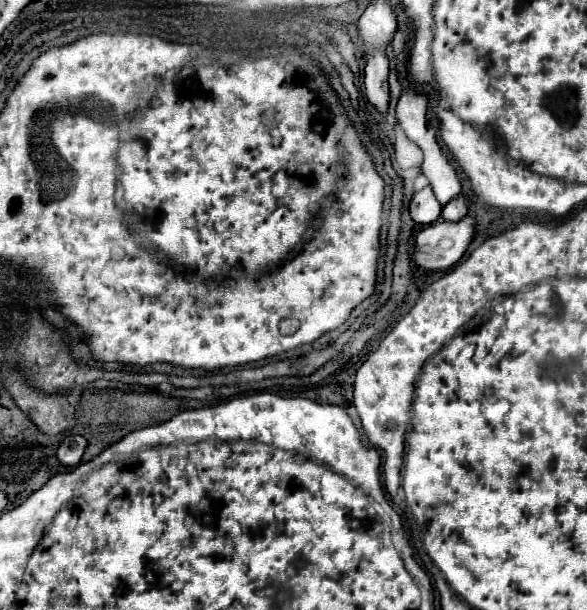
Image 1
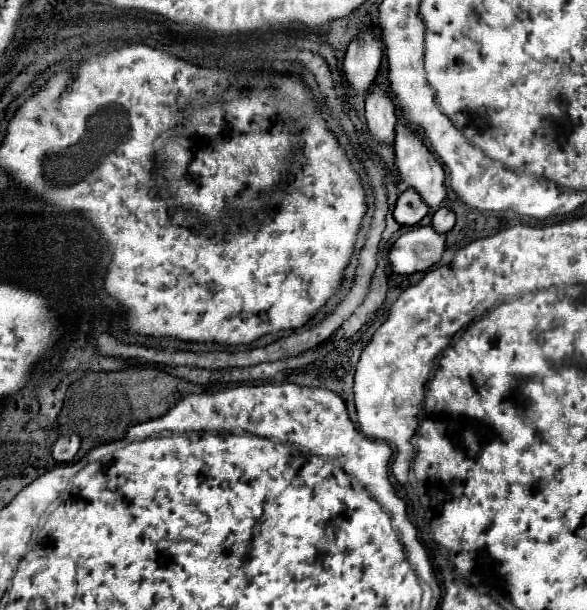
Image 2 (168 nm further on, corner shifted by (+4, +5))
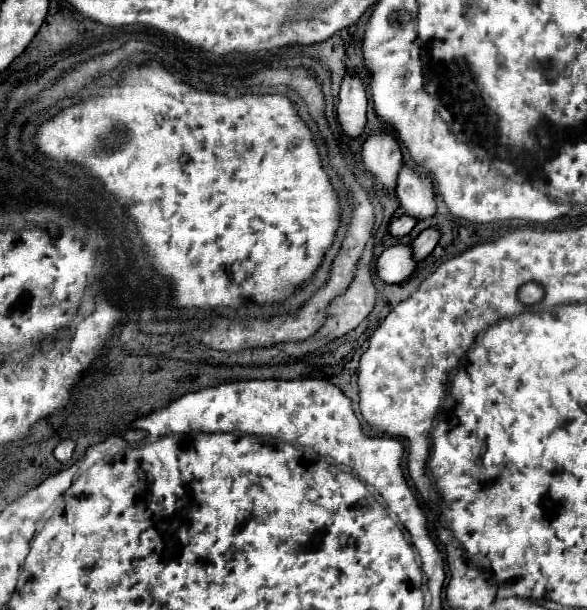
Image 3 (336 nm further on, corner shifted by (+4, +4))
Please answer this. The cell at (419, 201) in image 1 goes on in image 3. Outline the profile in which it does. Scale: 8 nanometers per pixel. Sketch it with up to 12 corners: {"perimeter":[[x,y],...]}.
{"perimeter":[[398,207],[390,221],[390,233],[404,237],[418,219]]}

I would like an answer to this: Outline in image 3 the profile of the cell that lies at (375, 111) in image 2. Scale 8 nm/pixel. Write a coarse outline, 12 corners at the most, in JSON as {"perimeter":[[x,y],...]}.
{"perimeter":[[390,131],[372,133],[364,167],[390,191],[402,151]]}

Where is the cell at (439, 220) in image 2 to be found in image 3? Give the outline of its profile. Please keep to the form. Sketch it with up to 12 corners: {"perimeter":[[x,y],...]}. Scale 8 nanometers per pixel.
{"perimeter":[[424,229],[414,241],[414,257],[424,259],[434,251],[440,231]]}

